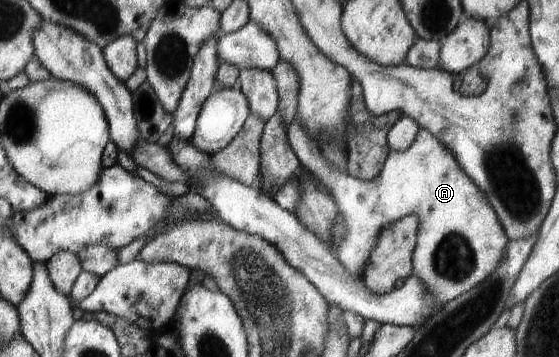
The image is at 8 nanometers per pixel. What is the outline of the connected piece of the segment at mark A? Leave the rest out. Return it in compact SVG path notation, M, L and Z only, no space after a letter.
M298 113L287 126L287 137L301 166L330 189L337 204L344 223L344 241L331 252L350 277L362 276L380 231L388 227L388 223L412 215L416 215L420 223L411 257L412 271L438 305L474 289L500 265L510 239L504 233L496 211L486 195L458 167L458 161L448 151L446 143L438 141L430 131L418 131L416 141L406 151L389 151L382 171L368 181L354 179L347 171L340 171L328 163L322 157L317 141L300 123Z

